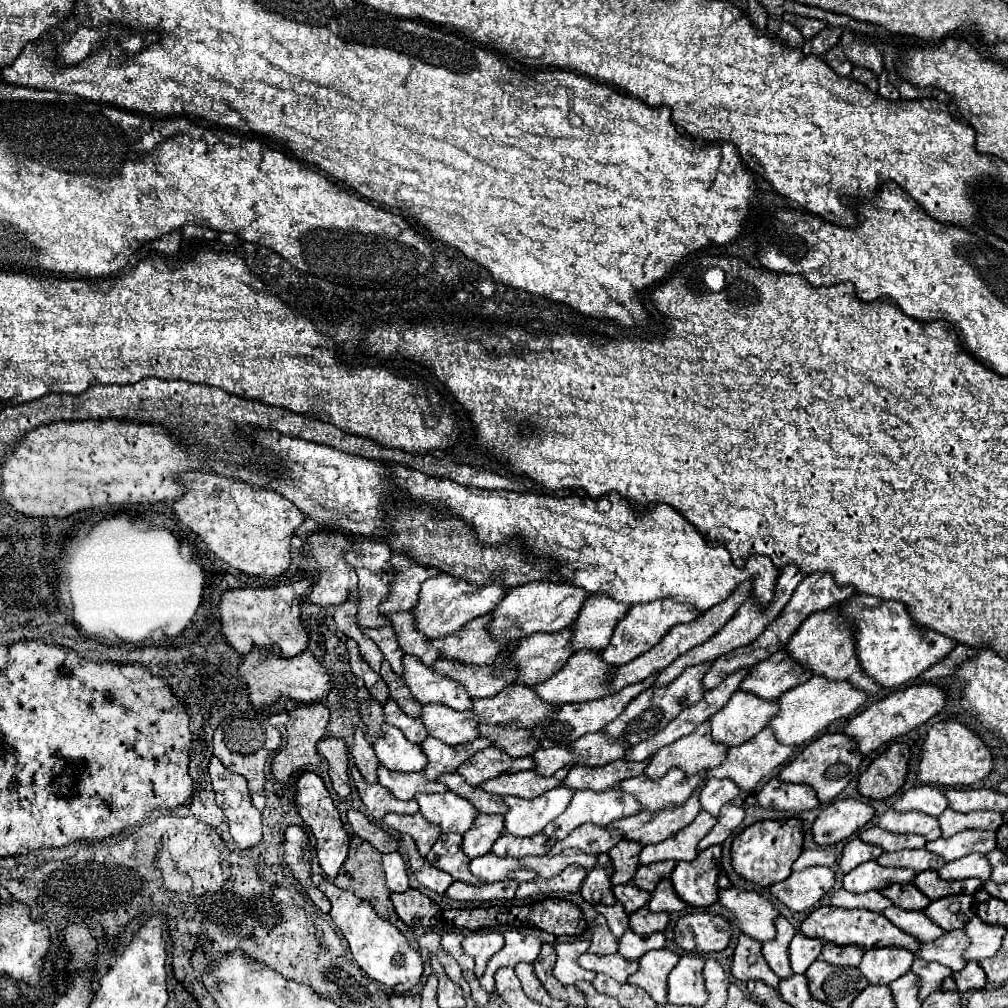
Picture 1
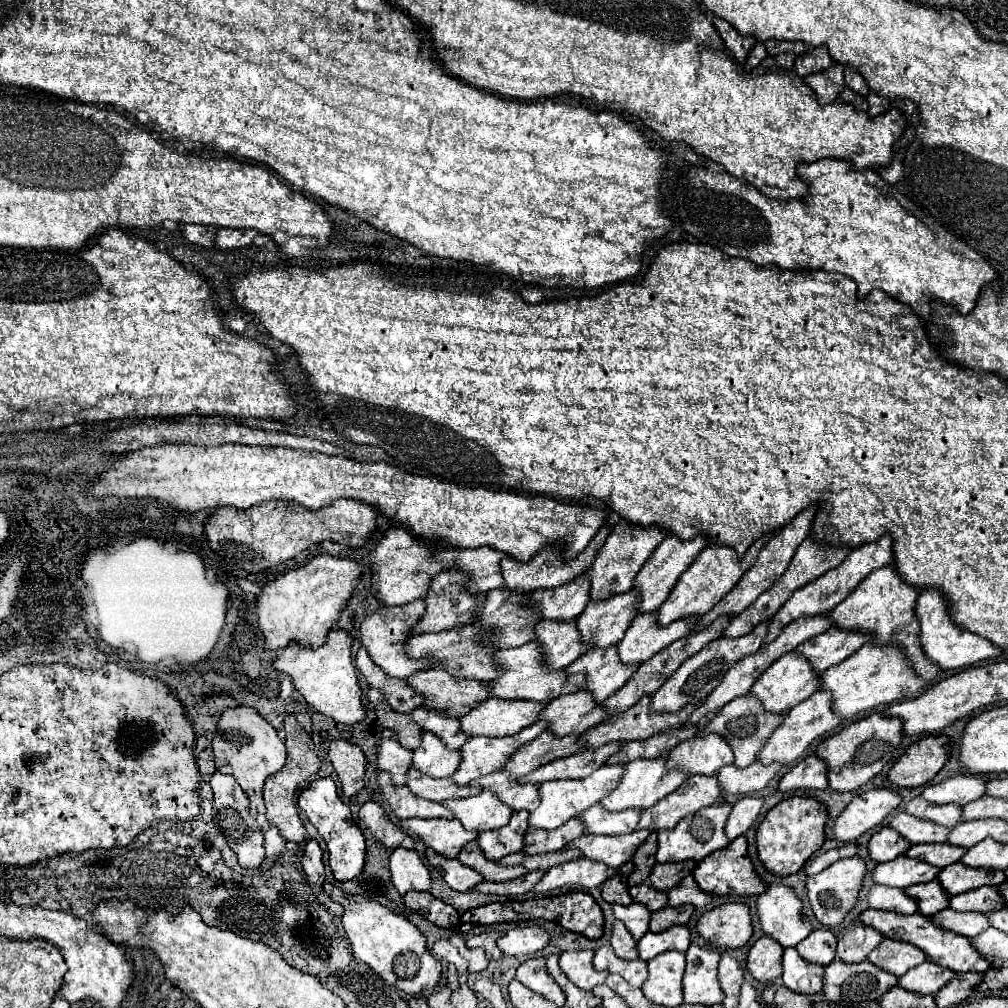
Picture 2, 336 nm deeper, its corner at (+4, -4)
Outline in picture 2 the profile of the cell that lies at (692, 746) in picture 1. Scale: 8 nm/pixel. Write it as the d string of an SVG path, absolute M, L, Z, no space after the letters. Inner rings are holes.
M743 696L743 698L735 698L733 702L729 702L725 708L721 708L715 718L705 726L705 730L699 736L707 736L707 734L719 734L721 738L727 740L727 744L731 746L733 754L735 754L735 762L733 766L737 768L747 768L757 752L763 748L763 744L769 740L769 736L773 734L773 730L783 722L783 716L769 716L769 712L761 712L761 704L759 700L753 700L751 696Z

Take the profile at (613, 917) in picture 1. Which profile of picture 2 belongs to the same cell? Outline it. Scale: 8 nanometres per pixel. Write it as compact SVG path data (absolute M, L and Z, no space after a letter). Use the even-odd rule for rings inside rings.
M629 904L629 906L613 906L613 914L617 920L625 924L635 940L639 940L649 930L649 910L643 904Z

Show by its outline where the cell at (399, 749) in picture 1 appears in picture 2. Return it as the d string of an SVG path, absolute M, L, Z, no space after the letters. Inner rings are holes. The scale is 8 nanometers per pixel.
M423 732L419 748L413 750L411 766L429 778L449 778L457 770L459 760L457 750L445 748L435 734Z

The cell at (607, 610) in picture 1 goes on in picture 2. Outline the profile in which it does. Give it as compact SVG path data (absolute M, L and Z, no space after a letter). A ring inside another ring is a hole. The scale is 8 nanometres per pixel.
M665 536L665 540L659 544L659 548L651 554L651 558L645 562L645 566L641 568L641 572L635 578L635 590L639 594L639 614L645 612L655 612L659 608L659 604L665 602L665 596L669 596L673 584L679 580L681 572L685 572L685 568L693 562L693 558L697 556L697 552L701 548L705 548L709 542L707 538L695 538L695 540L687 540L681 542L675 536Z

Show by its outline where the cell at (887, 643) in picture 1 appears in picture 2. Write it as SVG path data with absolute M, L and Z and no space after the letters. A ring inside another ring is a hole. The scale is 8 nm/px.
M923 590L919 594L919 598L915 602L915 618L919 622L921 648L923 648L925 656L929 658L929 662L939 666L941 670L967 668L967 666L973 666L973 664L977 664L981 660L997 658L1003 652L1001 648L991 644L987 638L981 638L981 636L953 624L949 614L947 614L947 602L935 590Z

